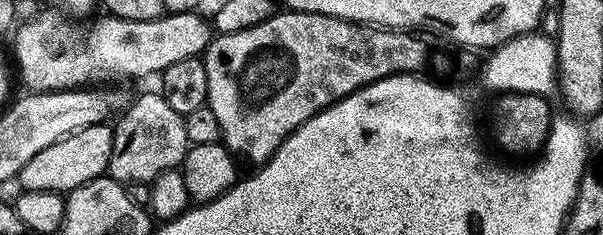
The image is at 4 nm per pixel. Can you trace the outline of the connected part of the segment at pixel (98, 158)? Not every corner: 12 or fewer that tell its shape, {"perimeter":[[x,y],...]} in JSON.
{"perimeter":[[87,126],[42,148],[24,190],[67,192],[101,177],[113,127]]}

